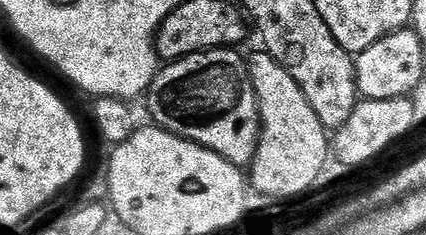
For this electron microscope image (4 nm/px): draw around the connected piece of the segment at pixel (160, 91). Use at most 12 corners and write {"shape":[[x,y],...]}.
{"shape":[[245,57],[164,64],[145,94],[158,128],[250,166],[259,100]]}

